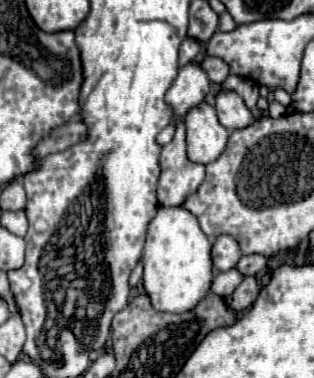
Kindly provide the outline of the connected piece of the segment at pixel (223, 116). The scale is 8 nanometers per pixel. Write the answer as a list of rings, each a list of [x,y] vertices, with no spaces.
[[[220,91],[216,95],[214,107],[220,123],[230,131],[238,127],[248,127],[254,121],[252,111],[242,103],[242,97],[236,91]]]

